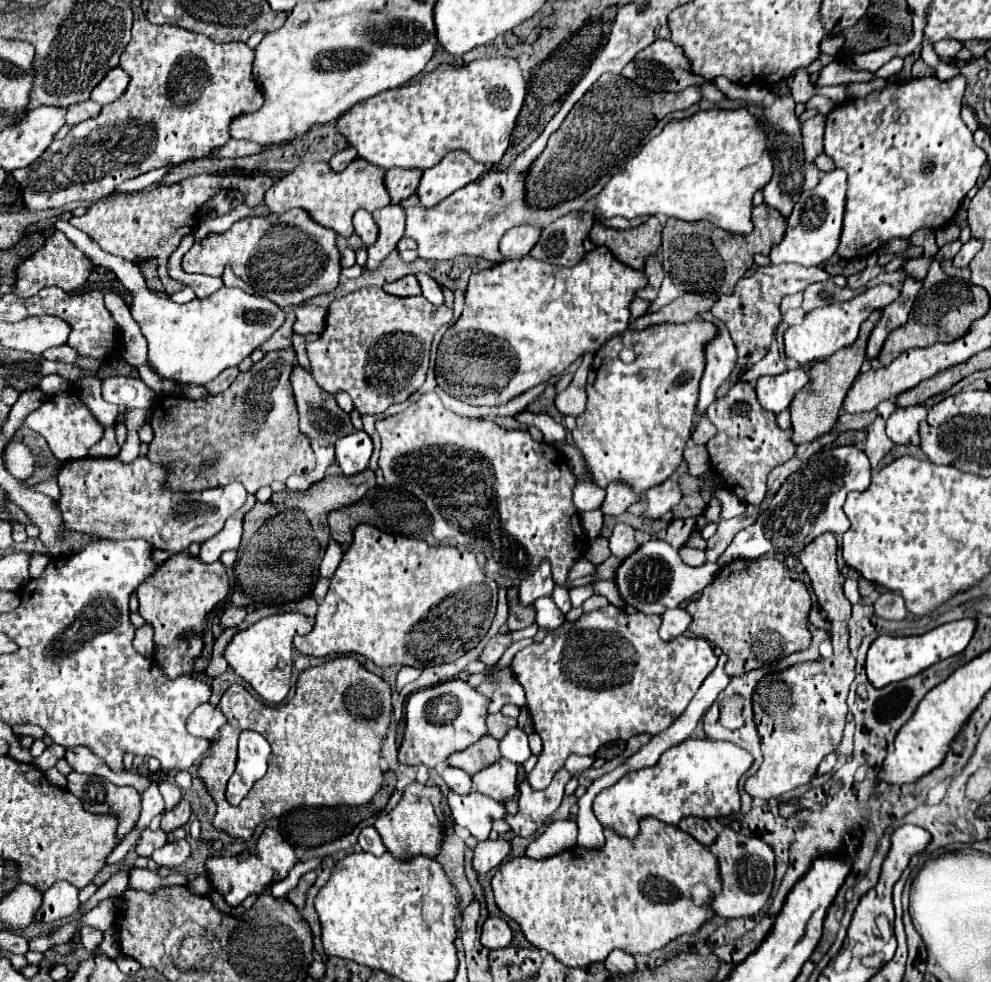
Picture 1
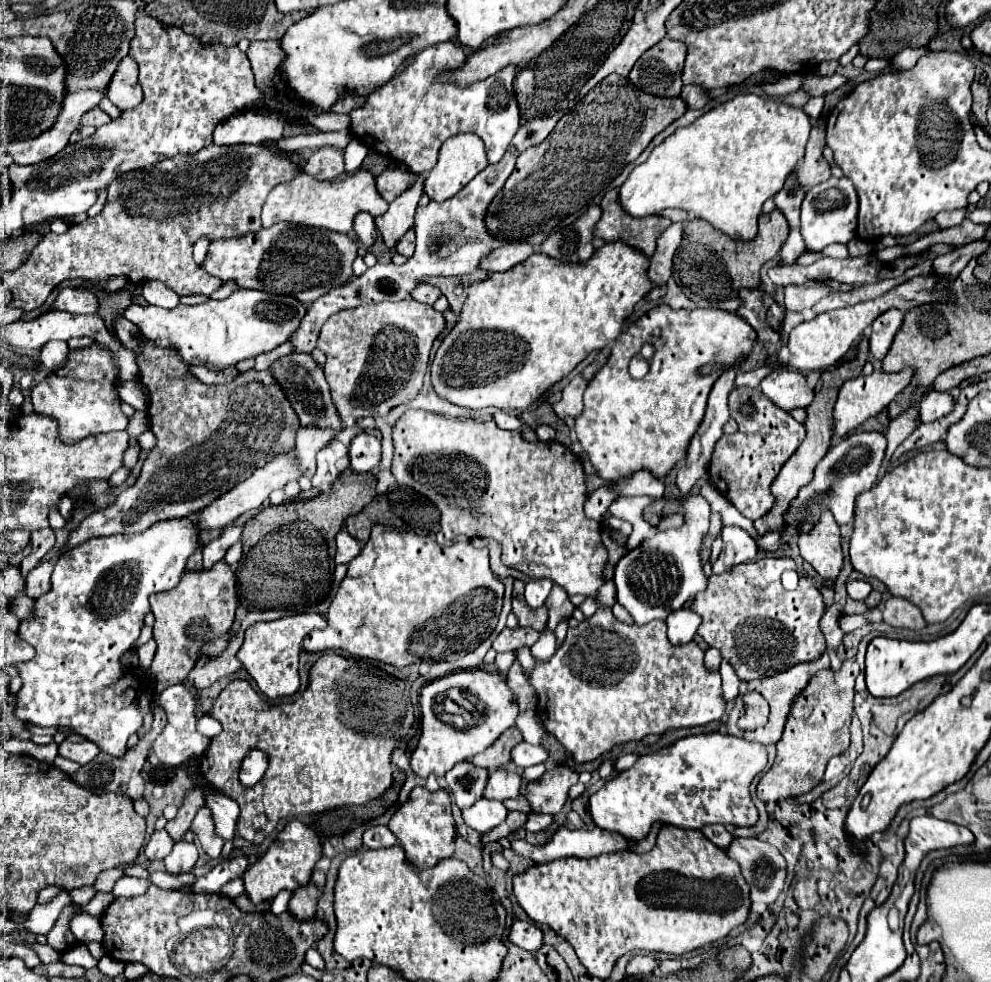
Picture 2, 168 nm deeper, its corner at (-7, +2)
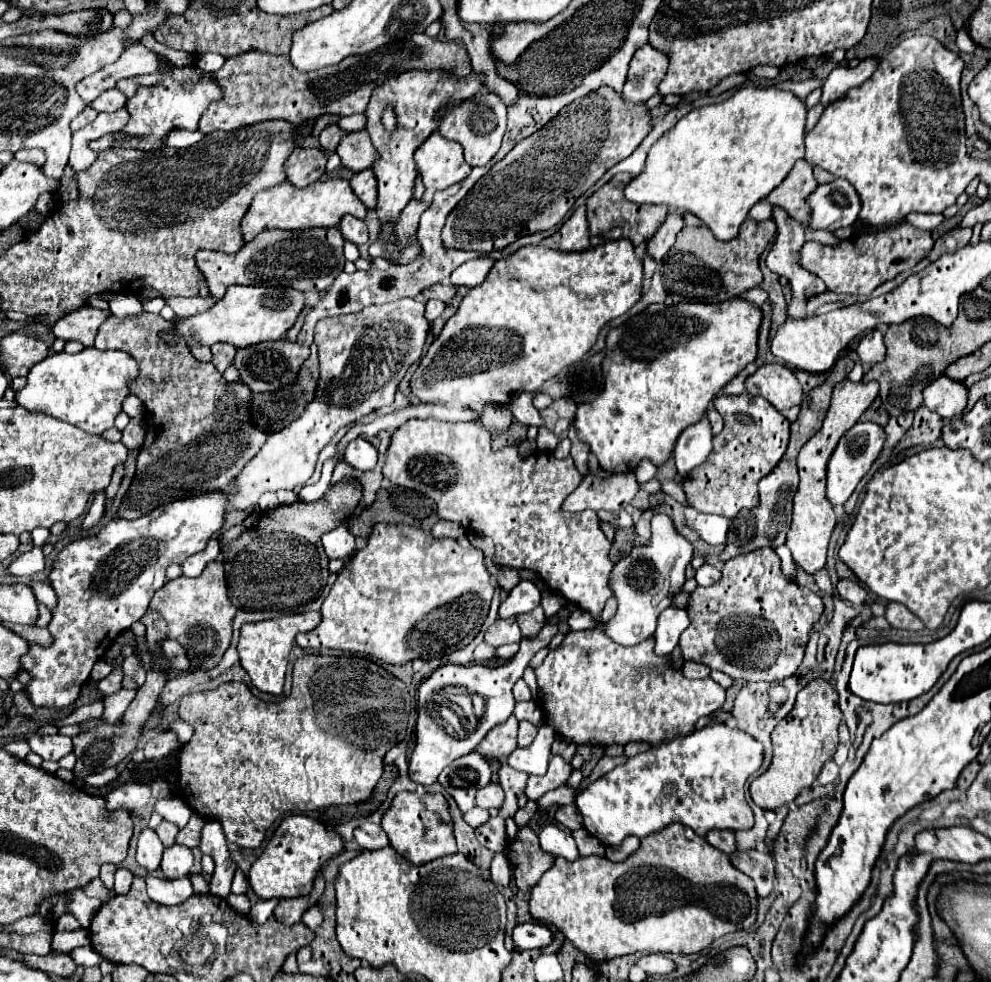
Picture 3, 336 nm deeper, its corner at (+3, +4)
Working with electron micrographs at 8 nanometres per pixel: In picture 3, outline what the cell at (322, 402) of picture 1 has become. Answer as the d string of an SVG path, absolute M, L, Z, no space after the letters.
M279 339L275 343L257 343L245 349L237 349L237 355L231 365L237 367L243 385L247 385L253 393L263 393L263 391L277 391L281 387L287 387L287 383L295 379L295 373L299 373L299 367L307 359L307 355L309 355L309 347L303 347L287 339Z

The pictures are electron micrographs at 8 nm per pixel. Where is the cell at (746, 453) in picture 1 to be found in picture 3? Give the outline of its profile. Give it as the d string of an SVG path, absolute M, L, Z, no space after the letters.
M743 393L739 397L721 395L713 401L725 427L713 437L711 455L695 467L683 481L687 505L697 513L715 513L733 519L741 509L759 503L757 483L775 469L789 441L789 421L763 397Z

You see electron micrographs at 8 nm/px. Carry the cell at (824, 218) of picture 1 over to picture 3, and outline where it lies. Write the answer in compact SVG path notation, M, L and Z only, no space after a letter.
M835 179L815 189L815 195L811 195L811 209L813 229L835 231L855 223L861 211L861 199L849 181Z

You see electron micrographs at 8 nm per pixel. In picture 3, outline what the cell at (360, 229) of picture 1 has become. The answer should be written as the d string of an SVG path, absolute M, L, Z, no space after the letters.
M345 215L339 223L339 231L343 233L343 237L355 245L363 245L367 243L369 239L369 233L367 233L367 227L361 219L355 219L351 215Z

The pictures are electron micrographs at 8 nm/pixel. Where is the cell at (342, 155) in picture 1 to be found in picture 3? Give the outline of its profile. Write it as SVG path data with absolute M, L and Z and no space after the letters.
M295 149L285 163L287 181L295 187L307 187L325 173L327 155L323 149Z

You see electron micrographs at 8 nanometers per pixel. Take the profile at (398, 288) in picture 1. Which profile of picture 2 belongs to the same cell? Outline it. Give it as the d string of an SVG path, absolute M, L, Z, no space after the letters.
M419 283L411 293L409 293L413 299L417 301L423 301L423 303L435 303L439 297L441 297L441 291L429 283Z

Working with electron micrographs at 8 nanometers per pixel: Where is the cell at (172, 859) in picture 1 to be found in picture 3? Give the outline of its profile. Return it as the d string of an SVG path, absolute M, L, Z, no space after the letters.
M173 845L173 847L165 849L161 869L163 869L167 879L185 877L185 875L189 875L191 867L193 867L193 853L191 853L189 847Z

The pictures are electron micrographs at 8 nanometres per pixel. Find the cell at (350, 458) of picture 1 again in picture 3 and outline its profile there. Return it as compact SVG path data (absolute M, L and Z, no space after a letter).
M357 437L347 445L345 461L359 471L371 471L377 463L377 449L363 437Z

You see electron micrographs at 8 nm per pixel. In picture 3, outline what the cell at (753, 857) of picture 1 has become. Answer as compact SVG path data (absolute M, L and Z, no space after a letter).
M745 851L731 855L733 865L755 881L759 897L767 897L773 891L775 863L767 851Z

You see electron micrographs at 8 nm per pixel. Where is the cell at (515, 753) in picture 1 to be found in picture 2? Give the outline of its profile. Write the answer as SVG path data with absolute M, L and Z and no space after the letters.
M523 741L523 743L519 743L519 745L513 747L511 759L513 759L513 763L515 763L517 767L525 769L525 767L531 767L531 765L535 765L535 763L545 761L545 759L547 759L547 751L545 751L541 745L531 745L531 743Z

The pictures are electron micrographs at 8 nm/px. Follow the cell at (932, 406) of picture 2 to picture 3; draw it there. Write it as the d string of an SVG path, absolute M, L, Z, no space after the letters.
M941 375L939 379L935 379L935 383L931 383L925 391L923 391L923 405L935 413L939 413L941 417L955 417L959 413L963 413L965 405L967 405L967 387L959 381L953 381L945 375Z

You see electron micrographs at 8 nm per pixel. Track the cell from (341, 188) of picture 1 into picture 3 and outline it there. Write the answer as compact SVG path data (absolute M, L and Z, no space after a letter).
M345 179L315 181L303 189L291 187L285 181L281 185L275 185L255 195L249 211L241 221L241 233L243 233L243 241L249 243L265 229L297 231L297 229L313 229L313 227L337 227L341 217L347 213L357 219L365 219L367 207L357 199L357 195L351 191L351 185Z

